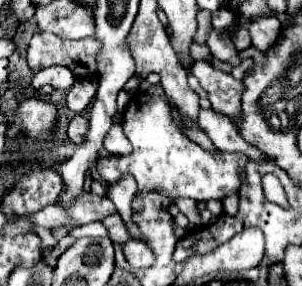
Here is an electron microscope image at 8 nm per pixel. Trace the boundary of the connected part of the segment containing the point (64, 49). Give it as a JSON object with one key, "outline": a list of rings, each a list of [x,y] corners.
{"outline":[[[36,33],[28,45],[28,67],[38,73],[52,65],[68,67],[76,79],[96,79],[96,53],[100,43],[96,37],[80,41],[60,39],[52,33]]]}

